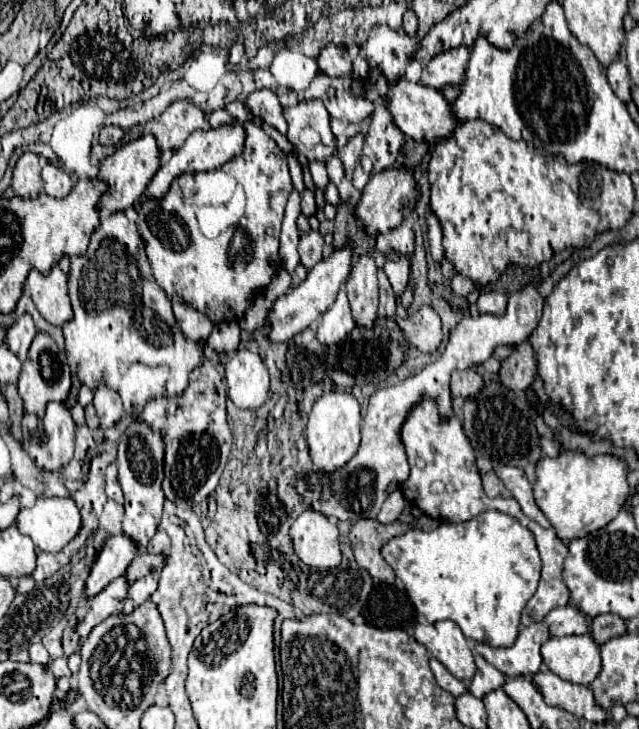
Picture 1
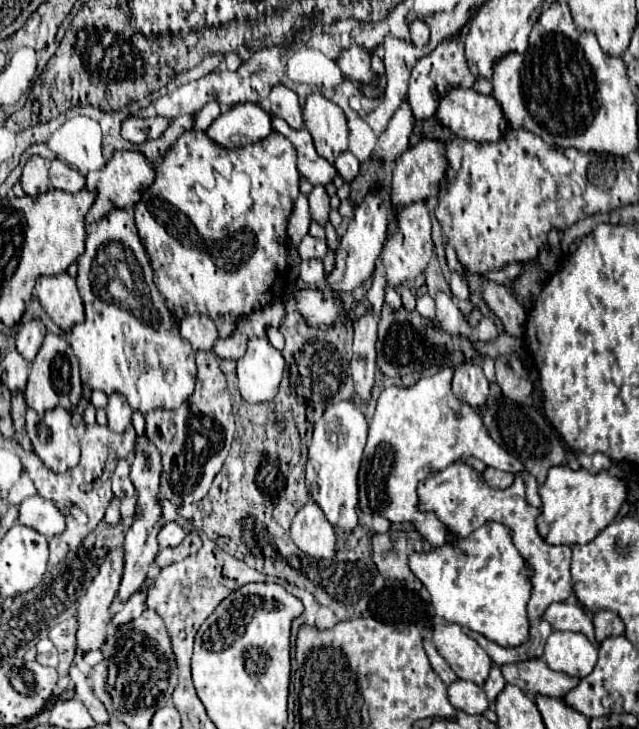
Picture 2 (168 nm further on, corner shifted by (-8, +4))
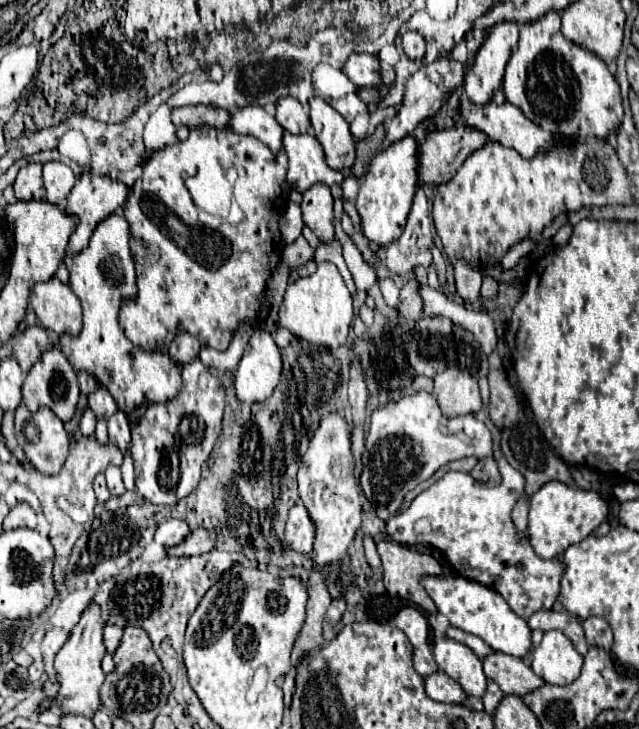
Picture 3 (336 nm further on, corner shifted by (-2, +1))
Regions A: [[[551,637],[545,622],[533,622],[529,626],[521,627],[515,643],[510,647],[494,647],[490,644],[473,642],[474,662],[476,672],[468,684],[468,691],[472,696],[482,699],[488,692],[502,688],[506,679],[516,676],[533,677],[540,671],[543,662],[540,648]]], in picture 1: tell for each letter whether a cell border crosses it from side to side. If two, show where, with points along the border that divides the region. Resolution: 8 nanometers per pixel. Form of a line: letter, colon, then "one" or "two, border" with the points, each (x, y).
A: two, border (474, 653), (480, 653), (506, 678)

